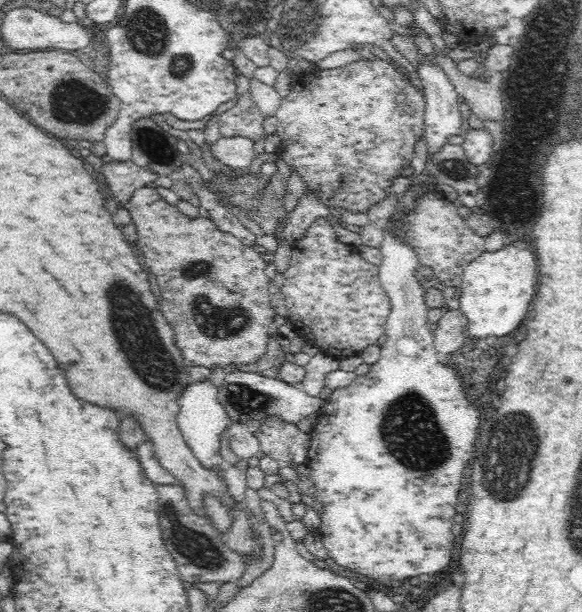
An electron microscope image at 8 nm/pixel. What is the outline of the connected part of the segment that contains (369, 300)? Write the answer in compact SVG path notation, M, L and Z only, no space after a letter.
M320 217L308 227L302 239L291 244L289 267L282 272L286 280L280 287L292 327L300 333L300 337L306 337L305 343L313 344L333 357L340 353L354 355L356 351L362 352L369 345L376 344L391 309L390 299L379 280L378 267L364 261L353 247L340 242L334 231L336 224L332 217Z

